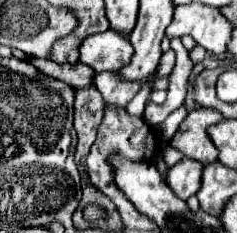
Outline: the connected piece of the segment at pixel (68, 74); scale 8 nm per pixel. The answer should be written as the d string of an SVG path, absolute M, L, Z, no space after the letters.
M32 57L30 63L34 67L38 67L44 75L54 77L54 79L60 79L60 81L72 85L72 87L88 87L88 85L92 85L92 77L96 75L86 65L80 65L80 67L72 67L68 63L58 65L58 63L50 61L50 59L36 59L36 57Z

